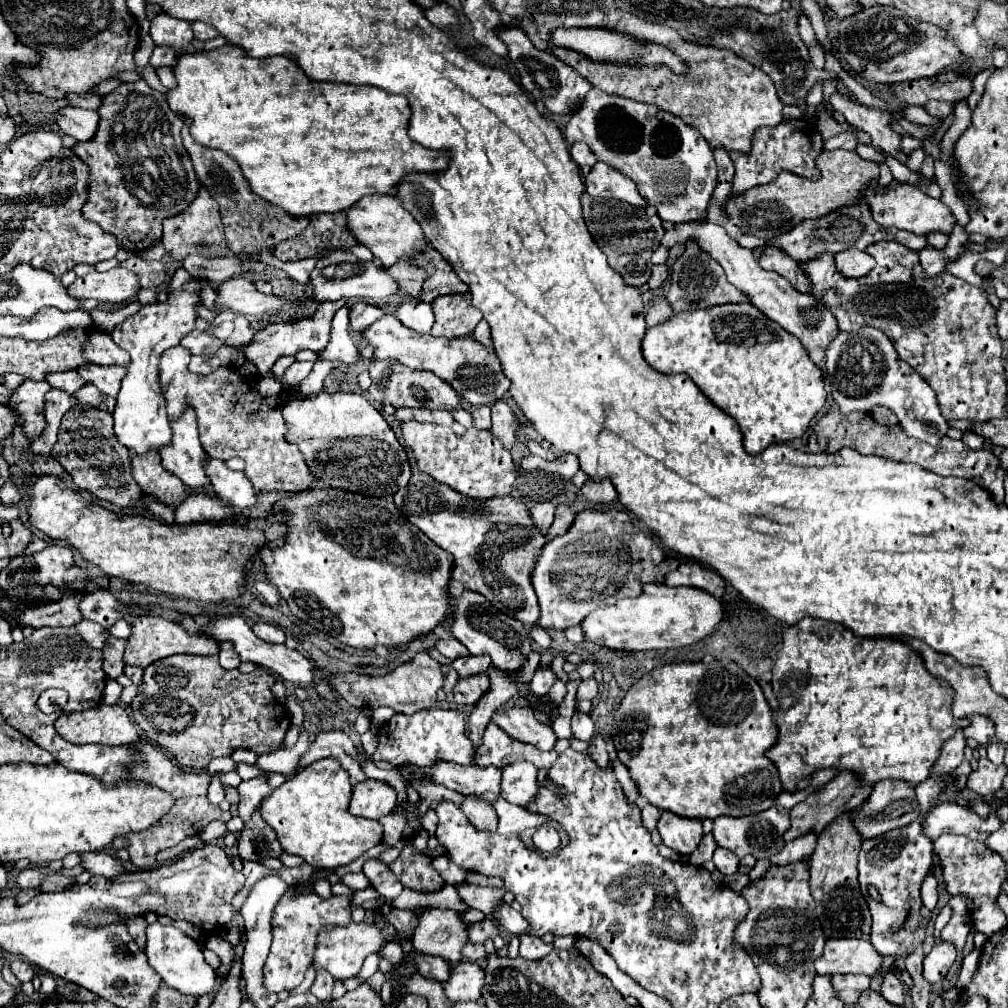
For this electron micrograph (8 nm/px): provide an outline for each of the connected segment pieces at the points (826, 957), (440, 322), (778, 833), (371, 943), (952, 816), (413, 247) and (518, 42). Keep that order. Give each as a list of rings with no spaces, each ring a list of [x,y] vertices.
[[[828,939],[824,945],[822,957],[814,961],[818,975],[874,975],[882,965],[880,953],[872,949],[870,941],[864,939]]]
[[[470,293],[440,295],[432,301],[432,309],[436,315],[436,323],[432,327],[434,337],[468,337],[482,321],[482,313],[470,303]]]
[[[776,807],[766,809],[764,813],[756,813],[756,815],[748,815],[748,817],[716,817],[714,819],[714,827],[712,827],[712,835],[714,841],[718,843],[718,847],[726,847],[730,849],[734,855],[738,855],[740,859],[746,855],[754,855],[756,859],[770,859],[772,855],[776,855],[782,847],[784,847],[784,831],[790,825],[790,817],[784,813],[778,813]]]
[[[348,923],[348,925],[324,925],[316,939],[316,951],[312,967],[314,971],[328,971],[334,979],[348,979],[358,975],[364,959],[384,945],[384,937],[376,925]]]
[[[938,803],[930,809],[928,817],[924,819],[924,833],[932,839],[940,837],[942,833],[954,833],[954,835],[968,835],[972,831],[978,833],[994,833],[1004,825],[1004,821],[990,813],[986,819],[978,813],[966,809],[958,803]]]
[[[368,195],[356,201],[352,207],[348,207],[346,221],[348,231],[356,241],[372,251],[372,255],[384,265],[394,265],[400,257],[416,255],[428,241],[420,229],[420,225],[410,217],[408,211],[402,209],[400,201],[394,195]]]
[[[504,25],[504,29],[500,27],[496,35],[508,45],[510,59],[520,73],[522,87],[528,93],[532,93],[534,99],[542,101],[548,107],[548,111],[552,111],[552,113],[572,113],[572,109],[576,109],[576,101],[580,105],[580,101],[584,101],[584,93],[588,93],[588,89],[592,89],[592,85],[580,73],[576,73],[570,65],[562,63],[556,55],[552,55],[548,51],[536,49],[520,27]]]

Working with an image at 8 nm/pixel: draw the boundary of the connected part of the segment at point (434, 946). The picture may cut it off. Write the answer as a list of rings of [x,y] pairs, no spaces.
[[[426,907],[414,931],[414,947],[422,953],[446,959],[450,965],[462,961],[462,947],[468,943],[470,923],[462,921],[464,911]]]

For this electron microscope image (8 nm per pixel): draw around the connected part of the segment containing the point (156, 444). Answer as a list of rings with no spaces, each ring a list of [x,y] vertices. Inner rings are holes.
[[[190,283],[178,291],[172,291],[166,303],[152,303],[140,307],[140,311],[120,325],[114,327],[112,339],[114,343],[130,353],[130,365],[128,373],[122,379],[122,389],[118,393],[118,403],[114,409],[114,431],[118,435],[118,441],[134,449],[138,455],[148,451],[158,451],[166,443],[170,443],[172,431],[166,415],[166,401],[158,385],[158,359],[160,353],[178,345],[180,339],[194,329],[196,311],[194,305],[200,301],[198,297],[198,285]]]

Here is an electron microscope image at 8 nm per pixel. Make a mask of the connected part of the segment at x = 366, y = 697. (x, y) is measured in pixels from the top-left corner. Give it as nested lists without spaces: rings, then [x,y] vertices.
[[[418,653],[414,659],[398,665],[386,675],[358,675],[358,673],[334,673],[330,675],[332,689],[350,705],[370,711],[376,707],[392,707],[398,713],[418,713],[436,705],[436,691],[442,687],[442,665],[428,653]]]

